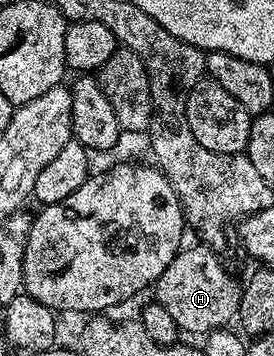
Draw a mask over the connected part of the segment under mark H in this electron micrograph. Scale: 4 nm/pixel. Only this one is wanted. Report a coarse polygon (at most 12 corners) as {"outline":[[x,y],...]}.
{"outline":[[210,245],[180,249],[153,298],[180,331],[236,317],[237,282]]}

